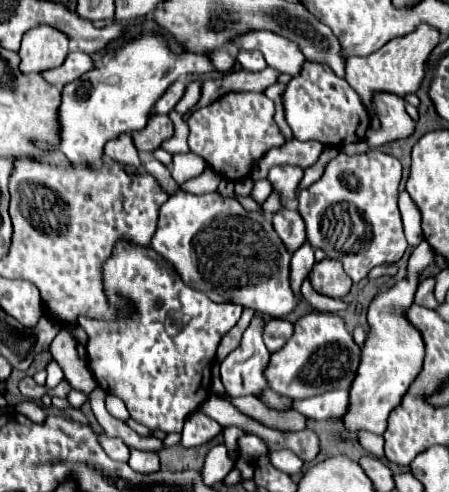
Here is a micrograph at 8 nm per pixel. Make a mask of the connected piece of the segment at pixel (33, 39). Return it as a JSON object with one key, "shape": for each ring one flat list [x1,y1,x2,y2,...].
{"shape":[[41,25,23,35,23,43,19,49,21,65,19,71,27,73,43,73,47,69,59,67,69,51,69,39,61,31]]}

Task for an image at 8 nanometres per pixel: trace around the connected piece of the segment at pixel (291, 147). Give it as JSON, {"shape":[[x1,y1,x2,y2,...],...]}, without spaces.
{"shape":[[289,141,283,147,271,149,253,169,253,179,263,179,267,175,267,171,275,165,295,165,295,167,303,167,307,169,309,165,313,165,317,161,317,157,321,155,323,145,321,143,313,143,313,141]]}

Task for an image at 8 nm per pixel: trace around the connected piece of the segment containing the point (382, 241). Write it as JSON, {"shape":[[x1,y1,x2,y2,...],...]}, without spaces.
{"shape":[[379,149,357,155,339,153,329,161,323,177,297,195,299,215,307,227,307,241,313,249,325,251,329,259,341,261,353,283,365,279,371,267,399,261,407,249,397,207,399,181,401,163,393,155]]}

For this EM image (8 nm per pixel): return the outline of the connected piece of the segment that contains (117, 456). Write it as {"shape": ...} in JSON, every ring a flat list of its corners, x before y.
{"shape":[[103,433,103,435,99,435,99,443,111,459,115,459,115,461,127,461,129,459,129,447,119,437,107,437]]}

